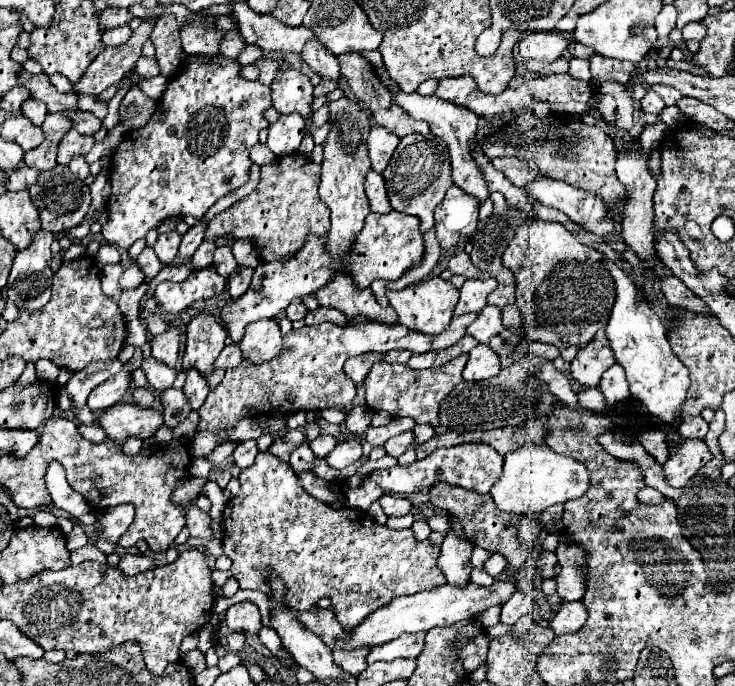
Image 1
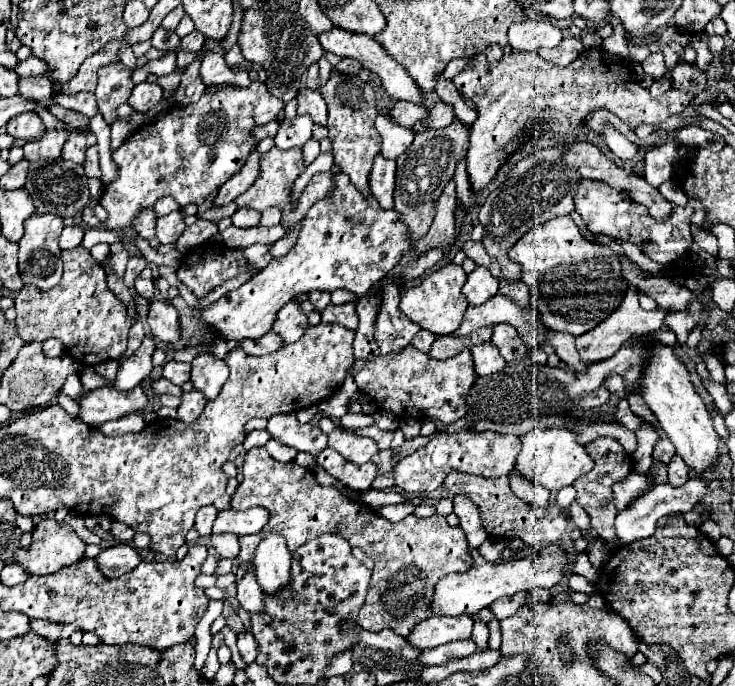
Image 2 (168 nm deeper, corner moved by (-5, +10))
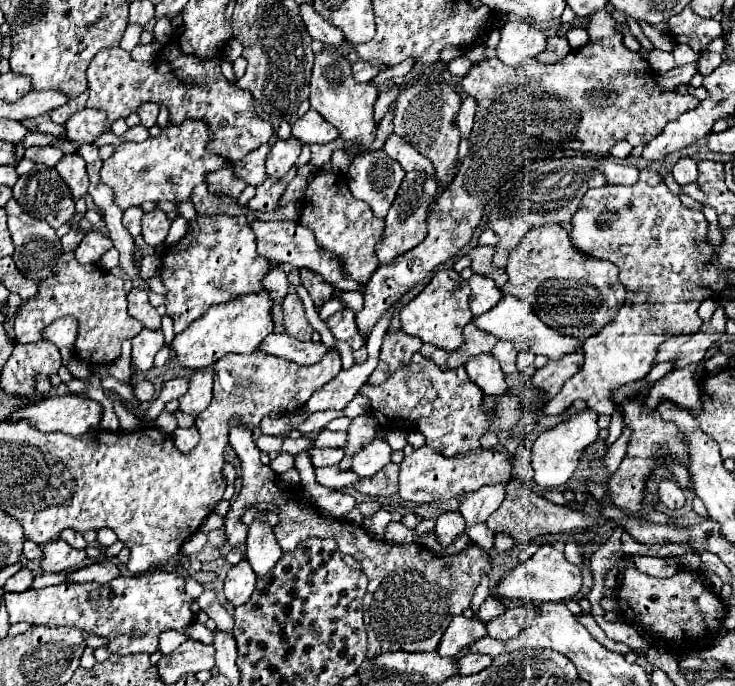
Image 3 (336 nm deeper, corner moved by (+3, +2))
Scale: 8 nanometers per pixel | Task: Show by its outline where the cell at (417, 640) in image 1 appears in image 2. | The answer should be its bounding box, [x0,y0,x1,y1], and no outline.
[408,614,472,650]

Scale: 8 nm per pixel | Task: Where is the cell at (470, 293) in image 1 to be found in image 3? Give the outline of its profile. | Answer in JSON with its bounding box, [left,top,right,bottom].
[468,274,502,316]

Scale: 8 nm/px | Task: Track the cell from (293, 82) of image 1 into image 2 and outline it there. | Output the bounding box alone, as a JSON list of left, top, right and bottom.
[298,90,328,126]

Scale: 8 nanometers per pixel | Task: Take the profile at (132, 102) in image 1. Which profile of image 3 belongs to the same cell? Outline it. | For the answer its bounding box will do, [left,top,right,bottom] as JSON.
[136,102,158,126]

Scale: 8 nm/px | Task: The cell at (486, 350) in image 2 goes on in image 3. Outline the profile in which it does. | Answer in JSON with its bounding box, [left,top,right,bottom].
[466,354,506,394]

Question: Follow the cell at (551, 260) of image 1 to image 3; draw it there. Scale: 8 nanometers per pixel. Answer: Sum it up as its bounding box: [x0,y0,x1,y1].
[502,224,626,340]

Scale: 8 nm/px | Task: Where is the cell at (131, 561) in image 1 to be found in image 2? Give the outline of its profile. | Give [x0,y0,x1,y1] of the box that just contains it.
[94,544,140,578]

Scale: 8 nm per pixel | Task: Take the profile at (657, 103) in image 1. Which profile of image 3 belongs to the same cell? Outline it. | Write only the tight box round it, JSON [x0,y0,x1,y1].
[658,64,696,92]

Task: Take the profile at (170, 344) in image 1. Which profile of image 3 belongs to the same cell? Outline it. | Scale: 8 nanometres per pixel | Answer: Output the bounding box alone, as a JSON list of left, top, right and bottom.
[128,288,160,330]

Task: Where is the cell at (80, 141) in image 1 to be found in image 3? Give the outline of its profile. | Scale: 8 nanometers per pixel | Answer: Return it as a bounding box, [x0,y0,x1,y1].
[56,154,88,200]

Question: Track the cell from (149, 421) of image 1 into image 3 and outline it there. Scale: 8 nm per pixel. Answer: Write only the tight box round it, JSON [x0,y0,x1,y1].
[12,394,102,436]

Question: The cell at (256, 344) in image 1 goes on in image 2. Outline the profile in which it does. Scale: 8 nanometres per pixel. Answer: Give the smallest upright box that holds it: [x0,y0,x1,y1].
[272,300,310,344]

